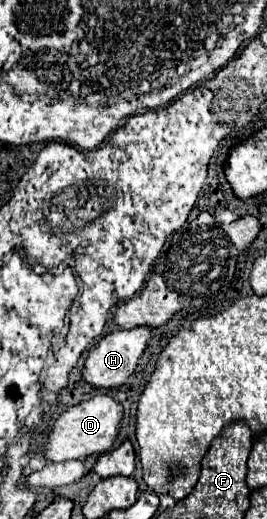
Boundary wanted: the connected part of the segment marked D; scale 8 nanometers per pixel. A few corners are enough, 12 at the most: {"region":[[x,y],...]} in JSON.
{"region":[[95,395],[67,409],[45,439],[47,461],[107,453],[123,405]]}

